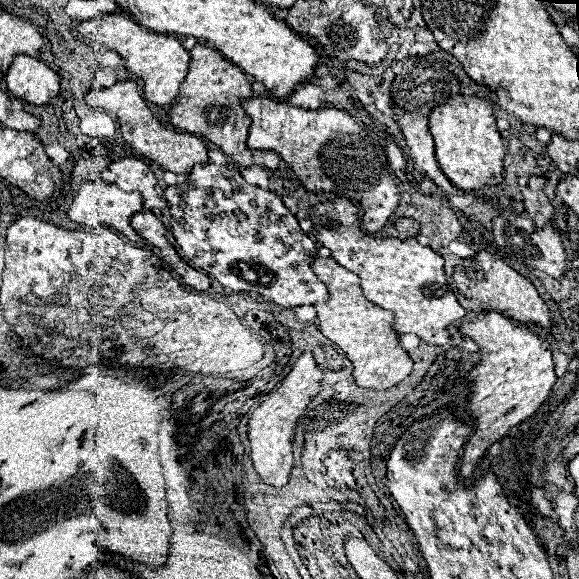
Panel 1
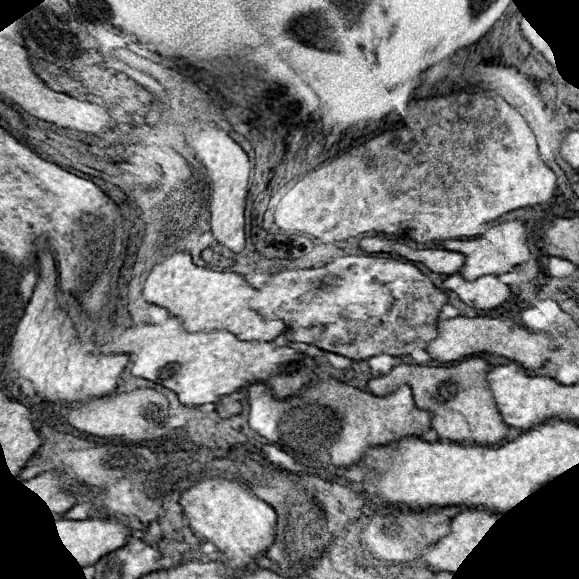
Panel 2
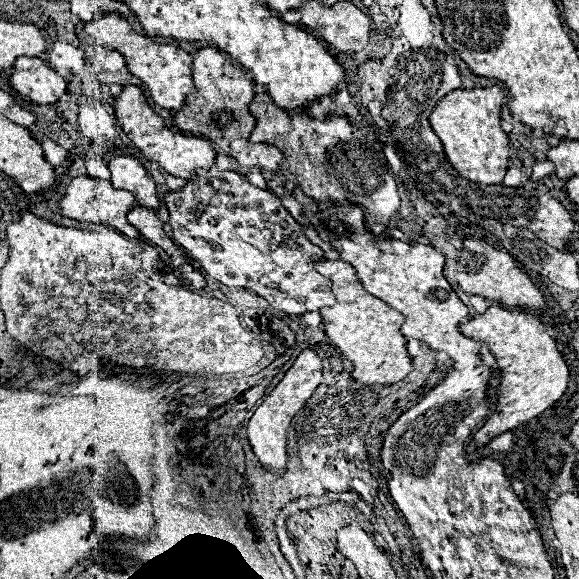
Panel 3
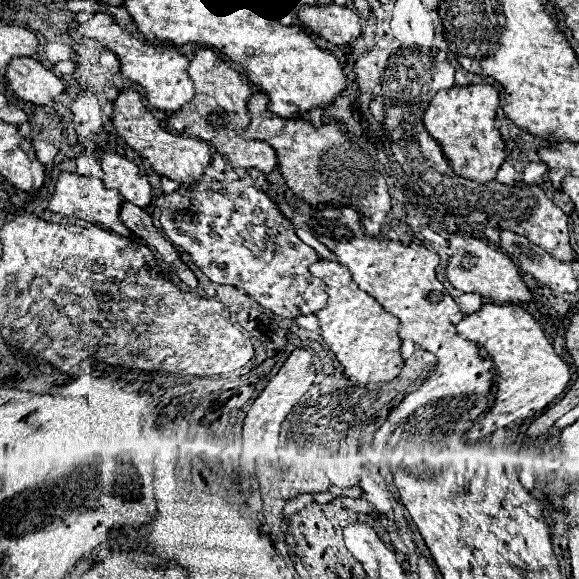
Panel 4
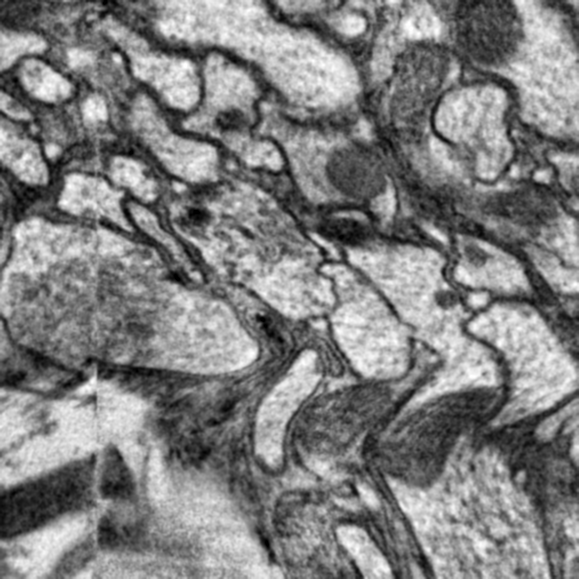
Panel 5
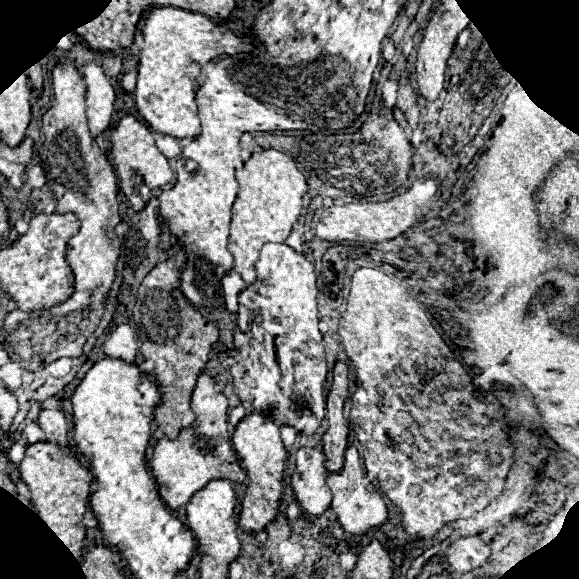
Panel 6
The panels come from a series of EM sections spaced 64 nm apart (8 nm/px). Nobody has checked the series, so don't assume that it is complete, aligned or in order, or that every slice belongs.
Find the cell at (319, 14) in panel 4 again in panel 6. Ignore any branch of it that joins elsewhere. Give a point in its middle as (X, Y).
(52, 420)

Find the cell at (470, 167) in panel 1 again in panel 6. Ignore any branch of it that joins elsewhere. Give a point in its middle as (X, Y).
(33, 272)

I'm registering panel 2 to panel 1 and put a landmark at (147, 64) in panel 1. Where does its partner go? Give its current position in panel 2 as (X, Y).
(536, 392)

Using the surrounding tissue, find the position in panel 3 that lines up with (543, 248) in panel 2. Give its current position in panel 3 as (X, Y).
(58, 178)

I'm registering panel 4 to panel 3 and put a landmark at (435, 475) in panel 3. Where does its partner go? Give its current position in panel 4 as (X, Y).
(443, 472)

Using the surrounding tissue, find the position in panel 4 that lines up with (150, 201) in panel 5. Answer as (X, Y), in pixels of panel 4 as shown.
(142, 201)

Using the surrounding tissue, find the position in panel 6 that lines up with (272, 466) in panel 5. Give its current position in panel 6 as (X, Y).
(432, 183)

